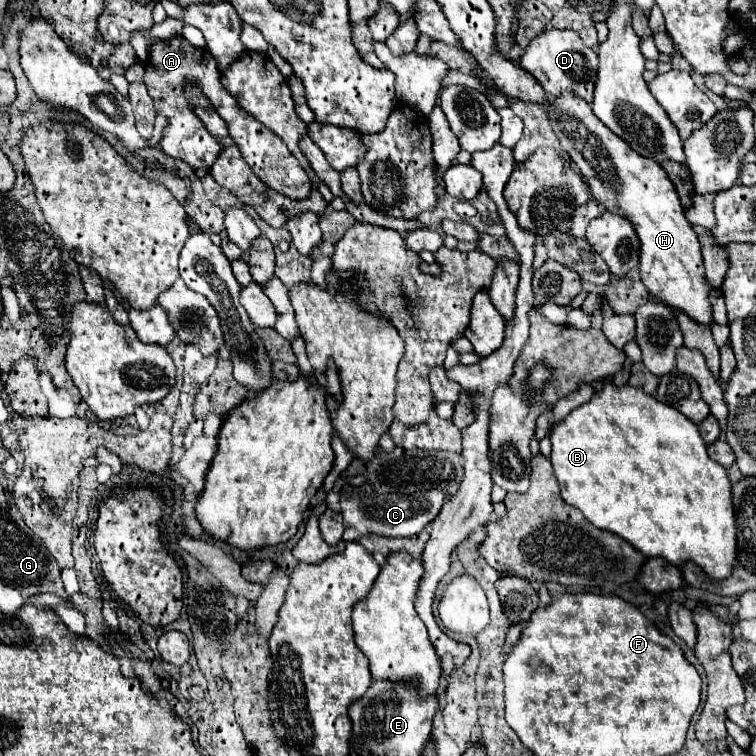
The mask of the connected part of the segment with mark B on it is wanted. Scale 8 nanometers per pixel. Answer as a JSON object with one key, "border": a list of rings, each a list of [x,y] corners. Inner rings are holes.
{"border":[[[605,383],[603,391],[595,393],[589,403],[573,409],[559,425],[551,427],[551,445],[553,445],[553,451],[551,451],[549,459],[553,465],[555,477],[559,481],[563,501],[577,507],[591,525],[595,525],[597,529],[607,529],[607,531],[623,537],[639,553],[647,553],[647,557],[661,557],[667,563],[677,565],[677,567],[683,567],[685,563],[693,561],[715,583],[723,581],[731,575],[731,571],[737,563],[737,527],[735,527],[735,513],[733,513],[733,501],[731,501],[731,483],[729,483],[727,471],[707,455],[707,445],[701,439],[697,425],[691,423],[687,417],[683,417],[683,413],[679,413],[677,409],[673,409],[669,405],[663,405],[661,401],[643,393],[637,387],[629,387],[629,385],[615,387],[613,383]]]}

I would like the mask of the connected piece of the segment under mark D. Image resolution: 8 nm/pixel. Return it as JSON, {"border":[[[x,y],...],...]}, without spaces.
{"border":[[[569,29],[543,31],[535,41],[531,41],[519,65],[523,65],[523,69],[527,69],[549,95],[561,97],[563,93],[569,91],[569,93],[575,93],[575,97],[591,103],[595,73],[597,73],[597,57],[595,57],[595,51],[583,45],[581,37],[575,31],[569,31]]]}

